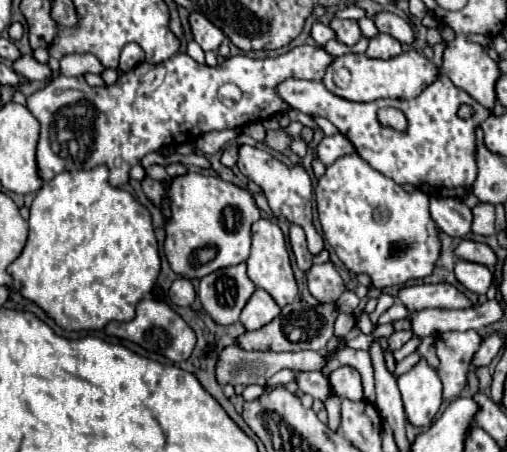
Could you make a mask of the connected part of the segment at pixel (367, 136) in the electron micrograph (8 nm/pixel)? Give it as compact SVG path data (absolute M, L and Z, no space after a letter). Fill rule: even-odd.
M447 76L435 80L421 96L411 100L375 100L375 102L351 102L325 88L323 82L315 80L285 80L279 86L281 98L311 116L323 116L331 120L337 130L349 138L357 154L367 160L375 170L383 172L397 184L411 184L435 198L465 198L477 176L477 142L475 130L489 116L489 110L473 100L467 92L457 88ZM461 104L471 104L475 114L469 120L457 116ZM393 106L401 110L407 118L407 128L403 132L381 126L377 120L377 110Z

